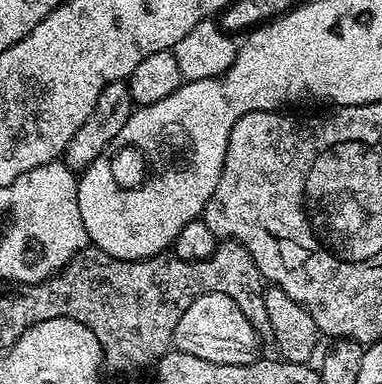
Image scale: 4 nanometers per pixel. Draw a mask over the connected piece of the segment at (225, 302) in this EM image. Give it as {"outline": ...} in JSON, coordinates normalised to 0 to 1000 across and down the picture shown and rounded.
{"outline":[[[534,766],[469,823],[469,844],[458,844],[453,867],[453,901],[466,911],[500,917],[500,927],[521,927],[531,938],[563,938],[563,948],[657,948],[675,940],[673,922],[673,859],[662,852],[665,831],[644,810],[634,807],[605,771],[592,766]]]}

